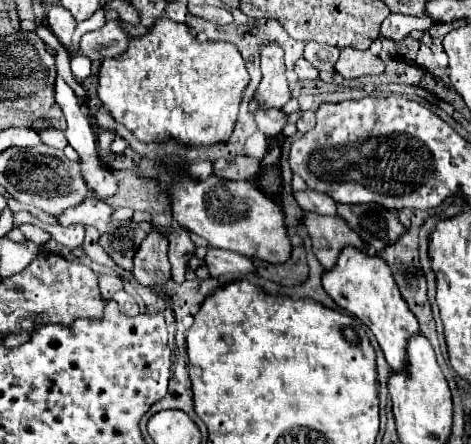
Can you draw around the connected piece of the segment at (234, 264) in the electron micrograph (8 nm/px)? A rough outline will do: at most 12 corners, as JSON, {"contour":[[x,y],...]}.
{"contour":[[208,248],[210,276],[254,272],[250,258]]}

